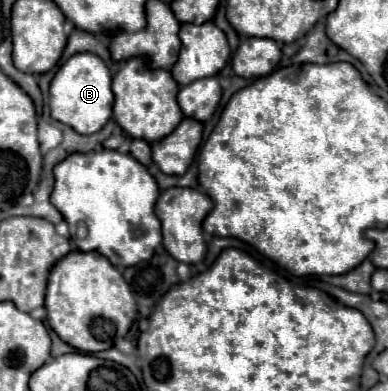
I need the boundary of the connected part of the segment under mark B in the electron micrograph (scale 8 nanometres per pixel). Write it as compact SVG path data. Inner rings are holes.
M91 52L73 54L51 80L49 88L49 106L51 118L71 126L77 134L95 134L99 132L113 112L113 90L111 90L111 72L109 66Z

